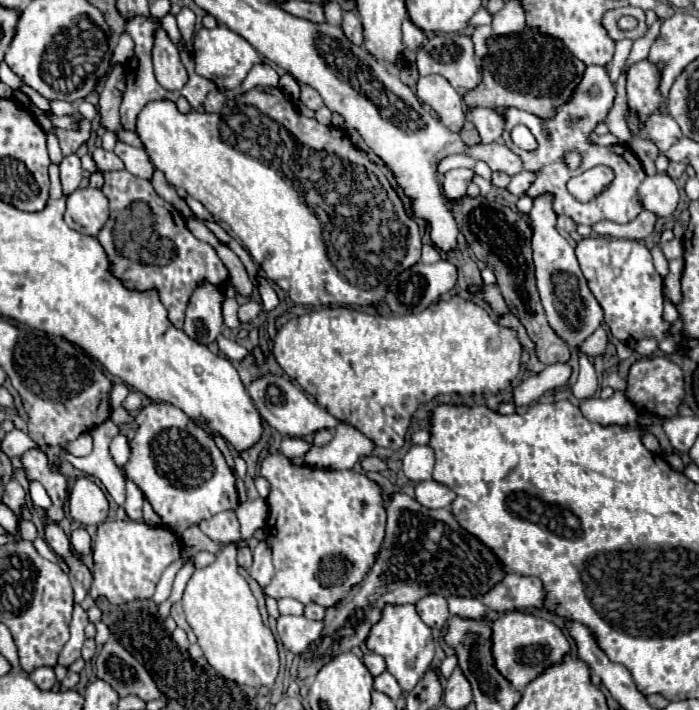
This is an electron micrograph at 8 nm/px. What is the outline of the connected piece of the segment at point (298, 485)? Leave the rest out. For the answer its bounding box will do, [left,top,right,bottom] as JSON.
[260,454,386,610]

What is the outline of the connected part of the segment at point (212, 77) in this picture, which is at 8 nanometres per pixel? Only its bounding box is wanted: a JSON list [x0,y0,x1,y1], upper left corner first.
[194,24,262,92]

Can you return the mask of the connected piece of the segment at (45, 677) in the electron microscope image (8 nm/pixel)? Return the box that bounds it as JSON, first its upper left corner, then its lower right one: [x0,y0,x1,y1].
[30,666,56,690]

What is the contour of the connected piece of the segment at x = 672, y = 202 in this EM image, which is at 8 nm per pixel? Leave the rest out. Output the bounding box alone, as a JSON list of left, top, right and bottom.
[638,174,678,216]

